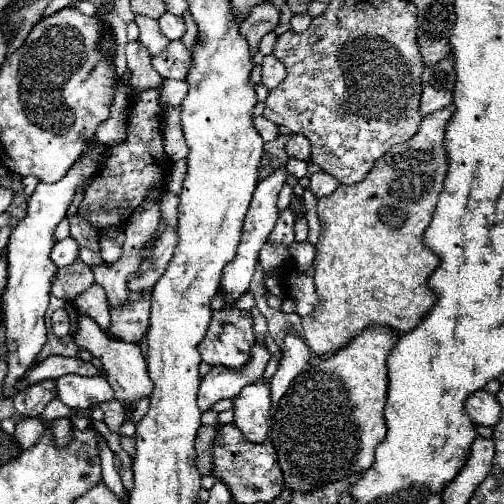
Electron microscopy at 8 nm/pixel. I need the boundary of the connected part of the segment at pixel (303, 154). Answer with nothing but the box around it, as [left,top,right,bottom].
[284,134,310,160]

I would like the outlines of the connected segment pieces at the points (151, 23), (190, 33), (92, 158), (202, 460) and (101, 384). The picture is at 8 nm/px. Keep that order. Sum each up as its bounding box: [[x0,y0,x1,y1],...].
[[136,16,170,56],[180,12,196,50],[2,138,104,396],[196,426,216,476],[56,374,114,408]]

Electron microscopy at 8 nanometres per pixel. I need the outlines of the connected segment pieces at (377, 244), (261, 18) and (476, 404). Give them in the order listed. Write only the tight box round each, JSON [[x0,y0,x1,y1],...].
[[302,104,456,356],[240,2,278,54],[464,390,500,426]]

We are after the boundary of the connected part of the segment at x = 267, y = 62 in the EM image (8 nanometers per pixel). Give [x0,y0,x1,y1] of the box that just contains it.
[262,56,284,90]

